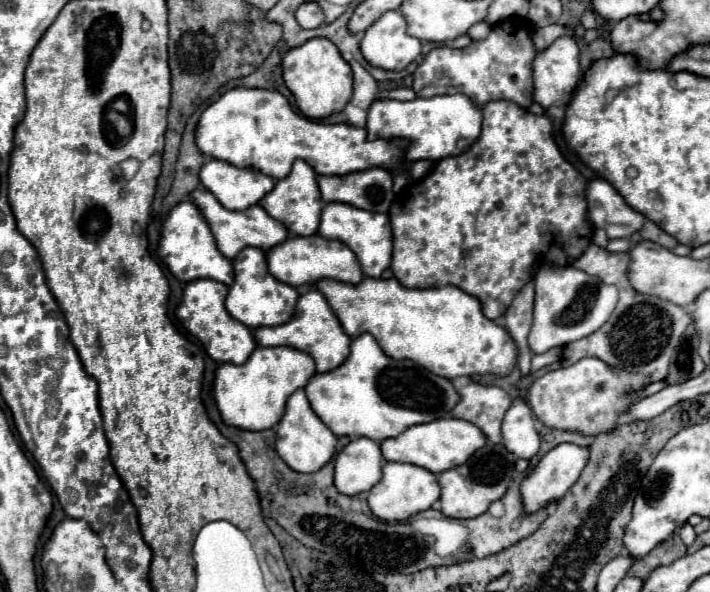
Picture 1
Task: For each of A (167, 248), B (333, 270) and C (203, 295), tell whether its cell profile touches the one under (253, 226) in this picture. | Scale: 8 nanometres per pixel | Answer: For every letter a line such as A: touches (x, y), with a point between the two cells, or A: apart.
A: touches (209, 228)
B: touches (277, 243)
C: apart

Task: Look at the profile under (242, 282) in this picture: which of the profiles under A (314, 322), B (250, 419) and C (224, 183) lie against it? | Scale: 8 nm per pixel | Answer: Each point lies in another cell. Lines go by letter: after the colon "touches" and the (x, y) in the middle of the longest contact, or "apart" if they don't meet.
A: touches (282, 322)
B: apart
C: apart

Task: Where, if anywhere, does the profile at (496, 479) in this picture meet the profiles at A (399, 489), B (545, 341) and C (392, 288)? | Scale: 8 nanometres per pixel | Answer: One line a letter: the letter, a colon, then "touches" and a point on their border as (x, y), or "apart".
A: touches (439, 488)
B: apart
C: apart

